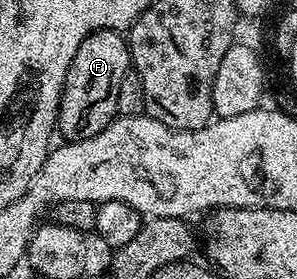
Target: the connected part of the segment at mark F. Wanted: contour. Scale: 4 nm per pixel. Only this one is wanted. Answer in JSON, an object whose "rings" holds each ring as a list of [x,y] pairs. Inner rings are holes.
{"rings":[[[96,31],[79,45],[79,53],[67,69],[67,77],[61,94],[61,104],[57,110],[56,130],[62,140],[78,143],[95,133],[103,133],[107,125],[117,115],[119,85],[131,69],[129,45],[120,31]]]}

